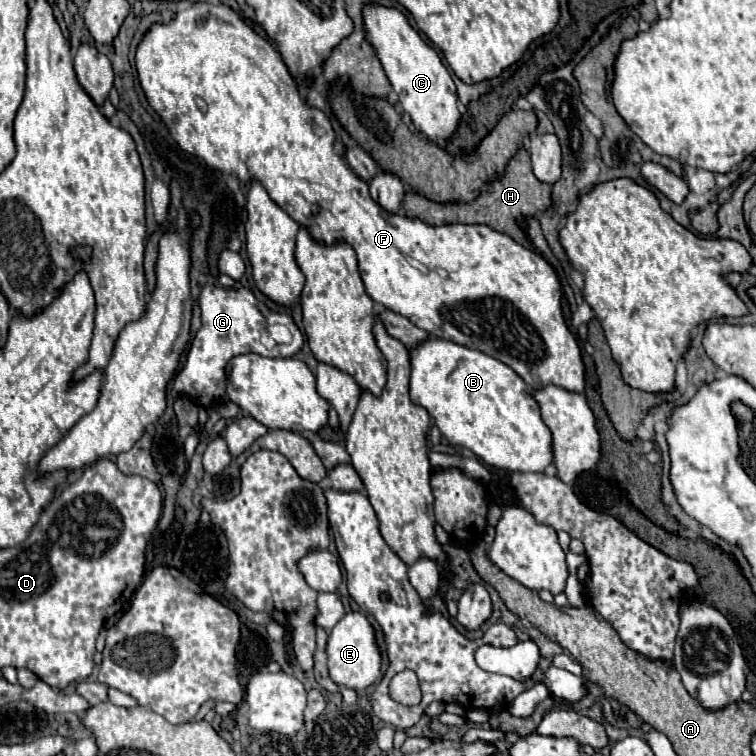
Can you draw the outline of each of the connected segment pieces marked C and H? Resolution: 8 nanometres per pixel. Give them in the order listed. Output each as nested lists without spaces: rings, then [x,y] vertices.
[[[364,3],[364,37],[376,51],[392,89],[398,93],[402,109],[410,115],[414,127],[432,141],[448,141],[460,121],[456,105],[456,85],[442,65],[438,53],[412,29],[400,9],[378,3]]]
[[[520,147],[518,153],[508,161],[504,173],[498,179],[490,181],[488,185],[484,185],[480,189],[478,199],[474,199],[470,203],[434,203],[434,201],[428,201],[424,195],[408,191],[404,195],[404,201],[402,201],[402,211],[408,217],[418,217],[418,219],[422,219],[424,223],[430,223],[430,225],[486,223],[492,229],[510,235],[514,241],[528,245],[528,237],[524,235],[522,227],[518,225],[518,219],[548,209],[552,205],[550,193],[552,193],[552,185],[536,179],[536,175],[532,173],[532,167],[530,167],[530,155],[524,147]]]

